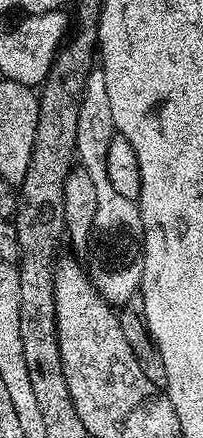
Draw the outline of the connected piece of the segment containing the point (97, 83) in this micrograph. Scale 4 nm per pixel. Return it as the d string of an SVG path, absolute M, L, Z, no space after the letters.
M96 69L89 73L89 81L85 81L81 111L77 113L75 155L78 166L89 173L93 186L97 189L97 214L93 220L89 248L91 284L106 303L122 305L129 297L139 293L143 285L143 222L138 202L117 193L117 189L113 189L113 181L109 181L109 145L116 138L113 113L109 110L109 92L105 90L105 73Z

